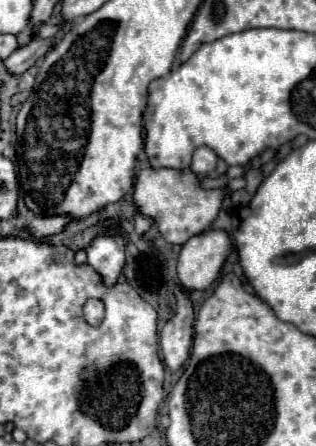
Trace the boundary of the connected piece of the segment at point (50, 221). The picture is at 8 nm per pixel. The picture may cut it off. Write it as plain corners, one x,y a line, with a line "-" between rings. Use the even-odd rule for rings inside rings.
36,215
26,225
26,231
36,239
44,239
62,233
68,223
72,223
70,215

